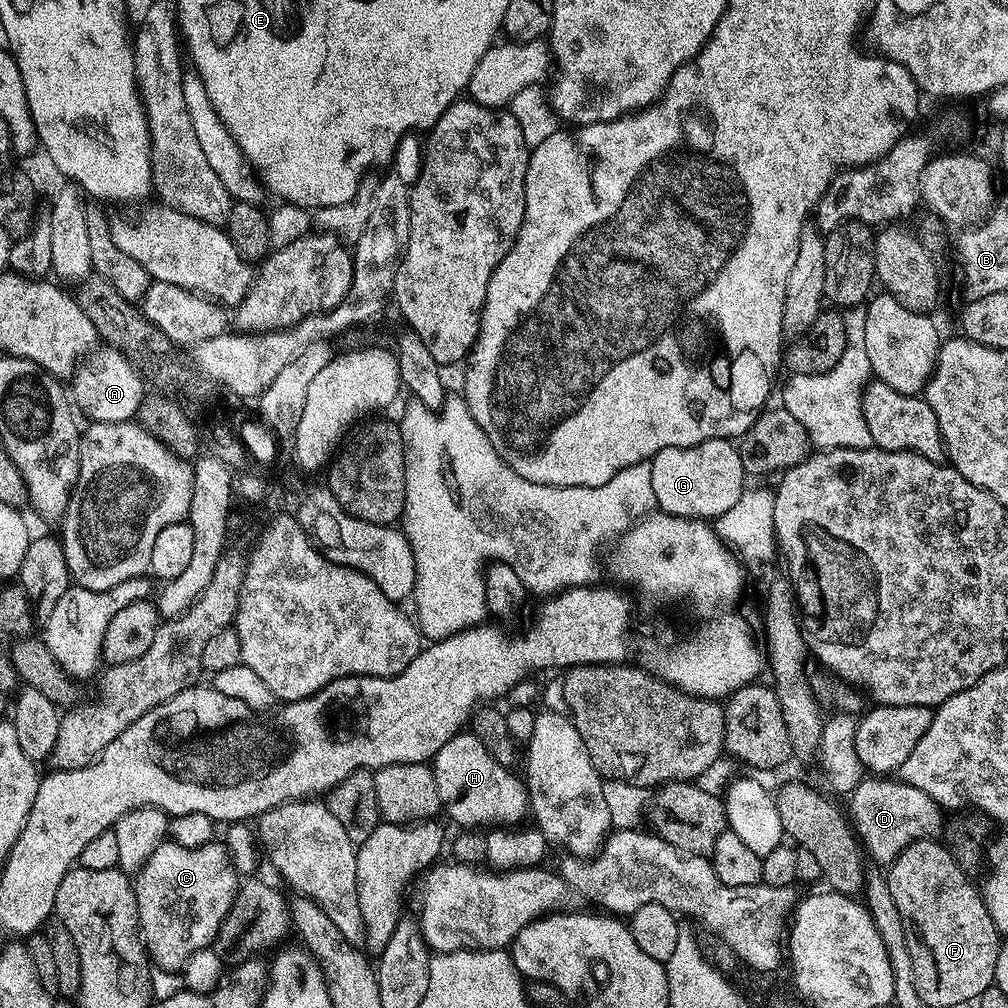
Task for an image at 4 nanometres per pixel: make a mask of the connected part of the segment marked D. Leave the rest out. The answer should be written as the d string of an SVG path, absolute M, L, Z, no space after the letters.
M899 778L861 779L853 787L847 800L847 815L865 853L871 859L873 856L883 866L891 865L898 853L915 840L935 837L943 829L946 819L945 813L935 800Z

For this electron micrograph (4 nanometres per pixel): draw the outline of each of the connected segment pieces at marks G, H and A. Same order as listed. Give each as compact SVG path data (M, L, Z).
M704 440L689 448L667 448L652 457L650 463L656 508L670 516L690 516L693 520L706 521L719 518L726 514L726 510L730 510L730 506L734 506L734 502L738 502L746 487L740 449L732 440Z
M462 730L438 754L430 764L434 782L438 786L438 798L443 815L448 815L454 823L470 830L475 826L511 825L522 816L529 815L528 790L525 781L515 776L515 771L504 768L490 752L480 738L471 731Z
M113 350L106 352L105 356L95 357L96 364L90 365L89 368L81 367L71 377L70 396L75 407L79 411L81 408L89 416L87 418L89 421L102 424L123 424L135 417L145 398L146 384L140 372L122 353Z

